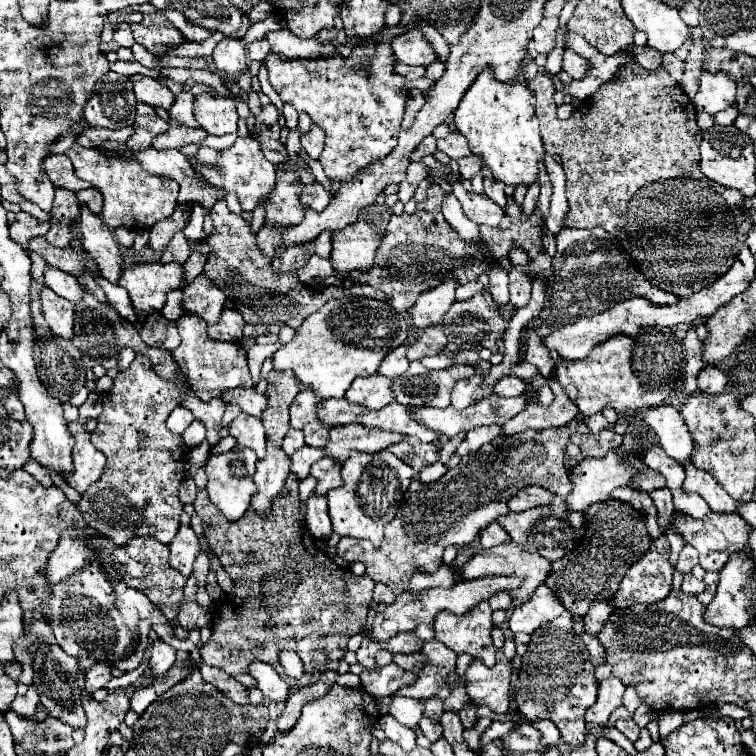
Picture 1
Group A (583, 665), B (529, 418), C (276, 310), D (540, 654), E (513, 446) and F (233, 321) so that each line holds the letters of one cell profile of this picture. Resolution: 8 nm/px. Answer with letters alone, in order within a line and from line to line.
A D
B
C
E
F

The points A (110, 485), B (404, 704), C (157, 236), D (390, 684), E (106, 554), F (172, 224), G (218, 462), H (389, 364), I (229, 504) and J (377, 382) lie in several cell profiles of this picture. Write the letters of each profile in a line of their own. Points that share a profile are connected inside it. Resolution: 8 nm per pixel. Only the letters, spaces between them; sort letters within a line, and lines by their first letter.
A
B
C F
D
E
G I
H
J

